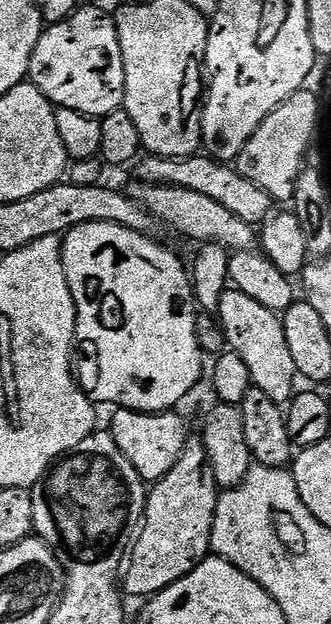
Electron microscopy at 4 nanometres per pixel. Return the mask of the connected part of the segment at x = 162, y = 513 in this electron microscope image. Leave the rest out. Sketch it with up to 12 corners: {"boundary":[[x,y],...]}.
{"boundary":[[205,444],[148,489],[126,597],[152,598],[211,552]]}

